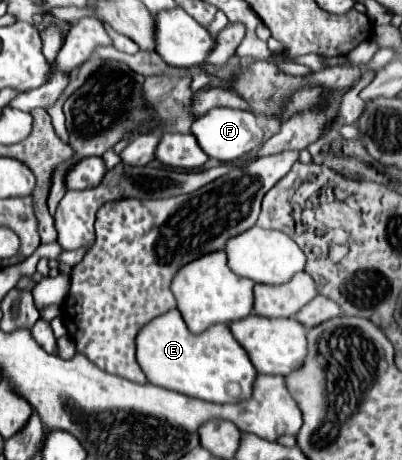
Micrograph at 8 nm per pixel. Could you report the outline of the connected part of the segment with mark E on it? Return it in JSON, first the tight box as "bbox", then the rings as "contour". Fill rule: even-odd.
{"bbox":[136,308,256,404],"contour":[[[176,308],[152,318],[140,328],[136,334],[136,360],[154,386],[216,404],[248,398],[256,378],[246,350],[236,342],[228,326],[208,326],[208,330],[192,334]]]}

